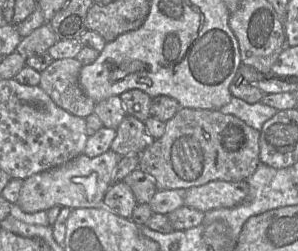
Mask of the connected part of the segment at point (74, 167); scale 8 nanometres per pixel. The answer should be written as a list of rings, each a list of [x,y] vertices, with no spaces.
[[[111,149],[94,158],[83,153],[58,167],[36,173],[24,180],[17,204],[25,213],[47,211],[54,206],[70,209],[102,206],[104,195],[114,183],[114,171],[120,158]]]

